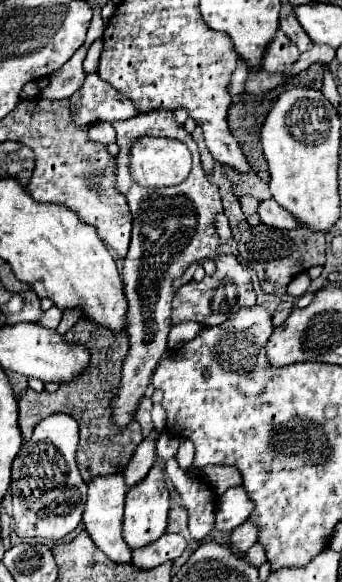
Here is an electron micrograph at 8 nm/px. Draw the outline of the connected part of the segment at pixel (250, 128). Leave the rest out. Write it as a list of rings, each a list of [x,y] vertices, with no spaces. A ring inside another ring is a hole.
[[[270,91],[261,96],[243,92],[232,98],[228,109],[227,119],[231,133],[241,143],[241,149],[245,151],[245,157],[249,159],[251,169],[265,183],[269,183],[269,171],[259,145],[259,131],[269,109],[282,92]]]

